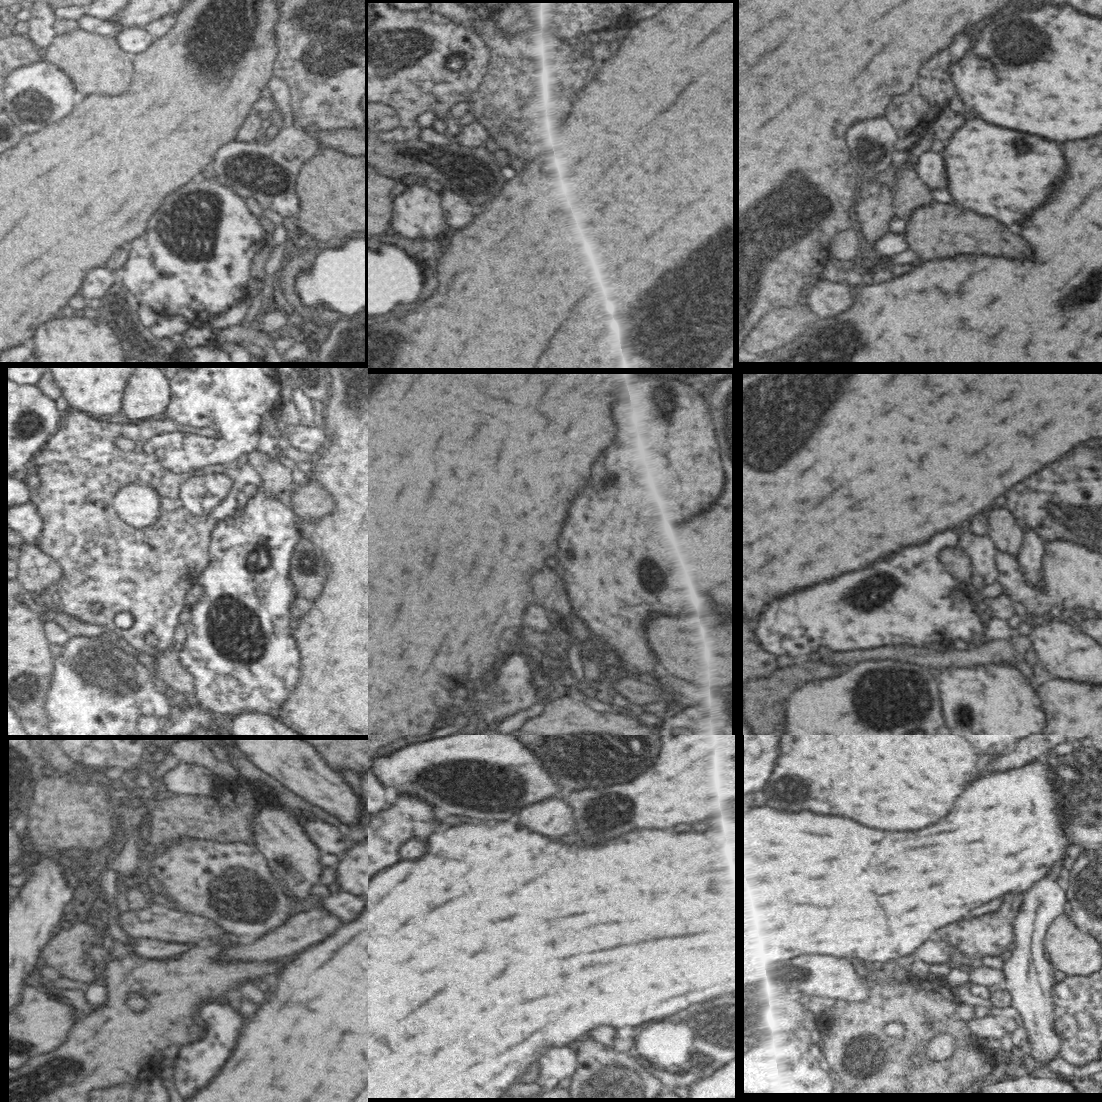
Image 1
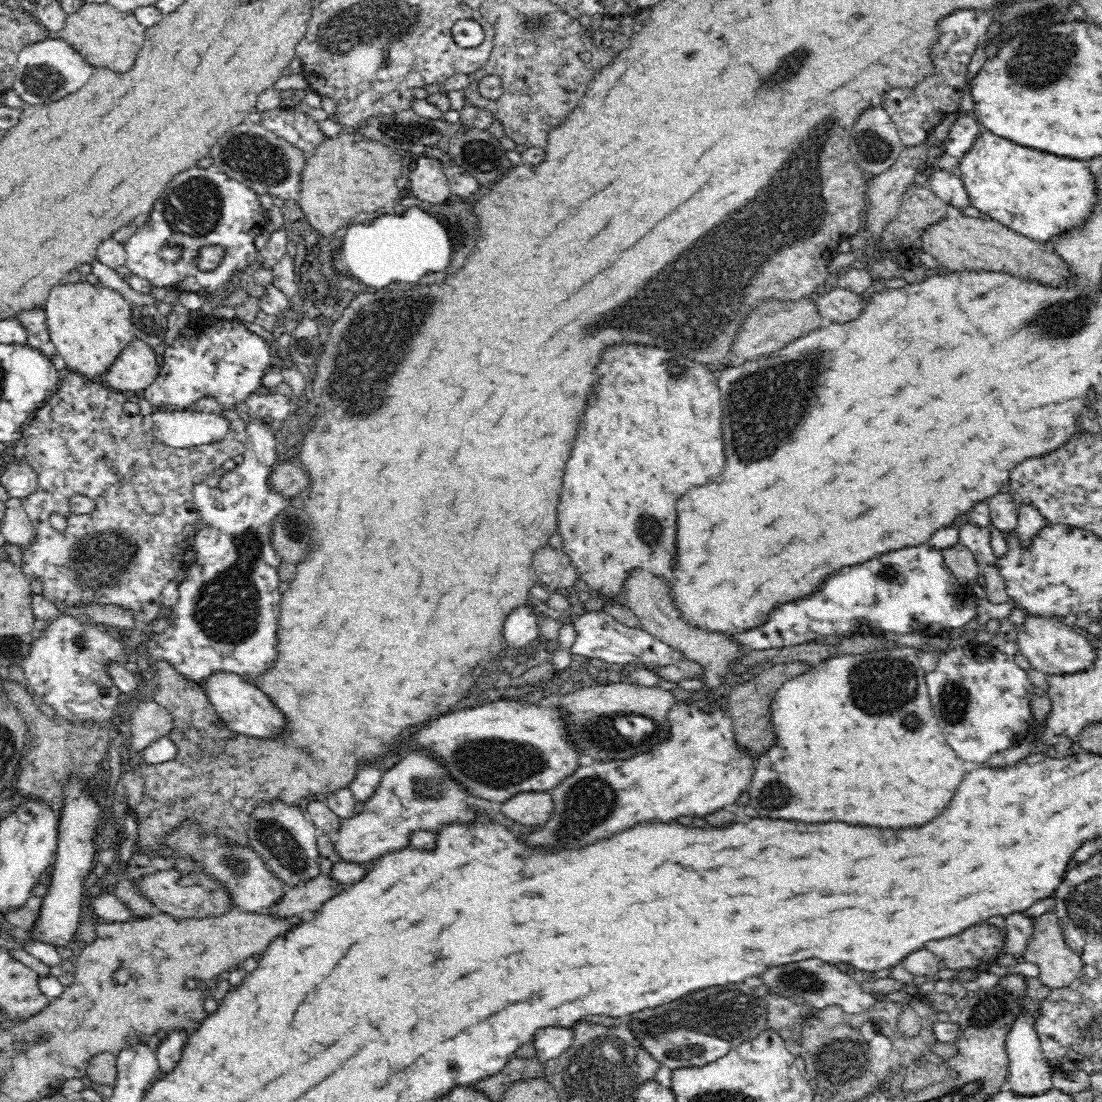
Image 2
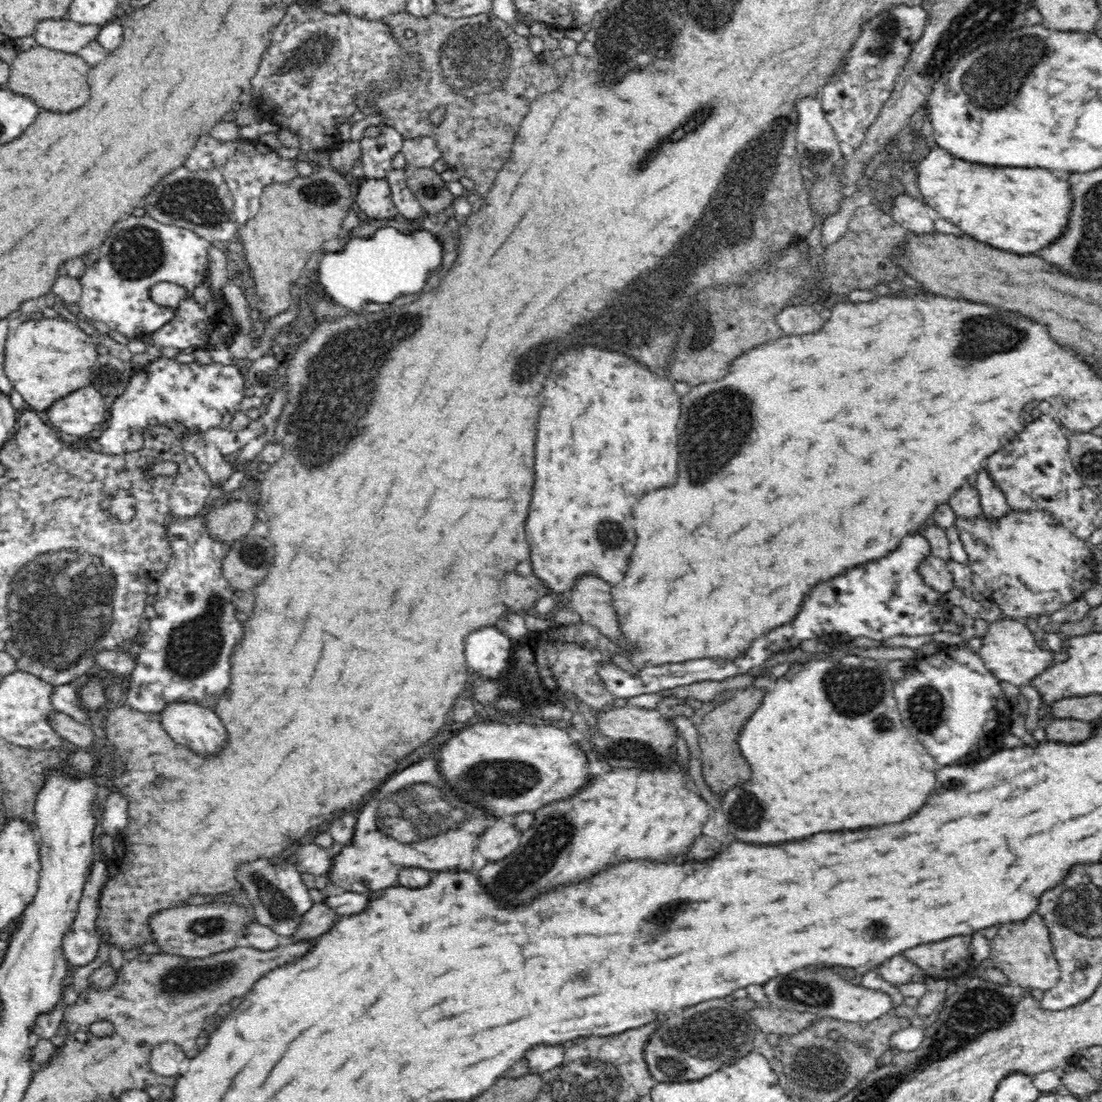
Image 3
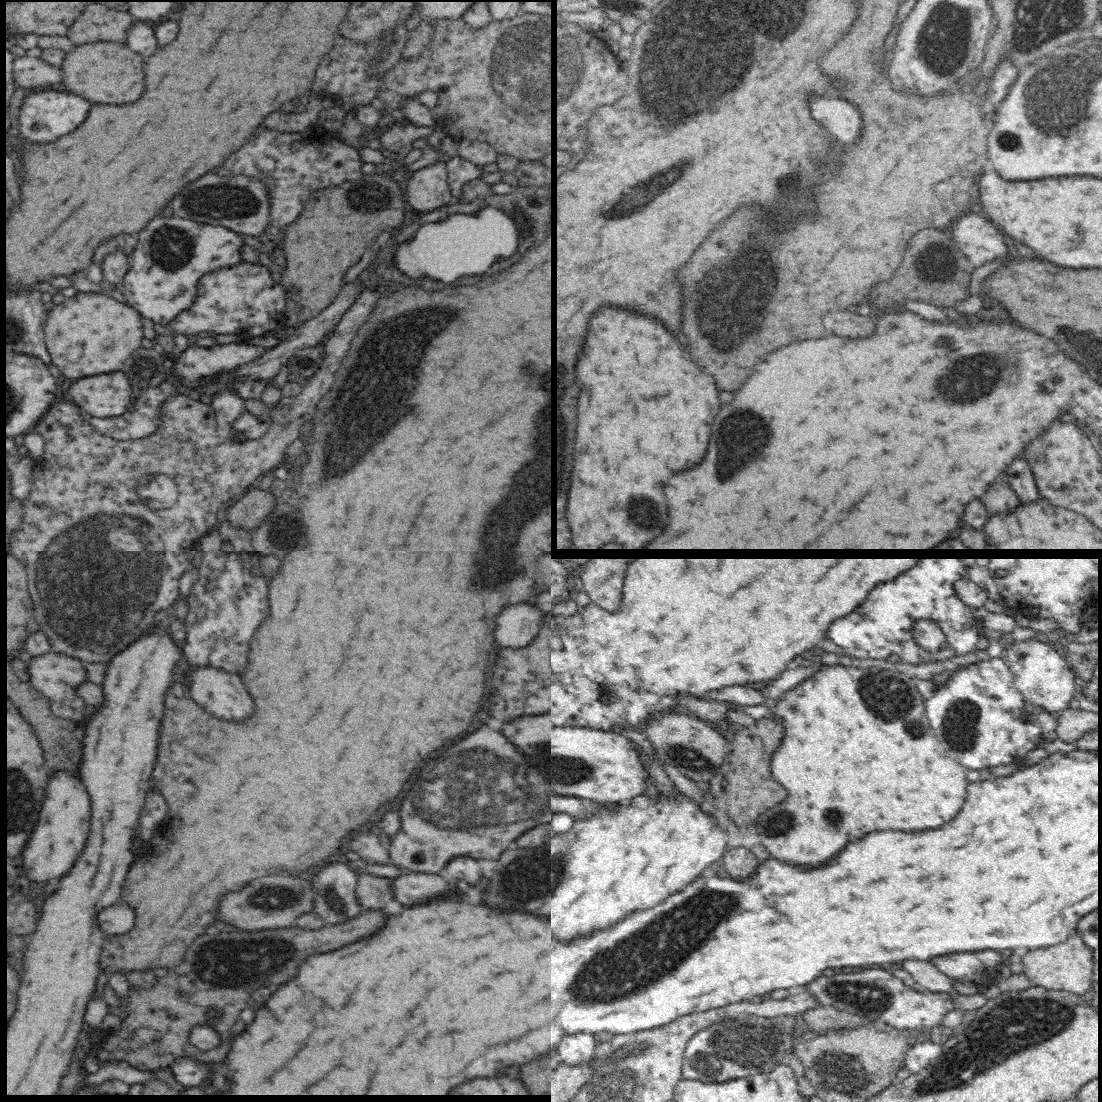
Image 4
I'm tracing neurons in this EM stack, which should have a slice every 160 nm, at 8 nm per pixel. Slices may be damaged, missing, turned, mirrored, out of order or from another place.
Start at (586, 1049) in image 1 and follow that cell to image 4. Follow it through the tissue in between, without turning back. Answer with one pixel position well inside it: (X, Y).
(632, 1073)

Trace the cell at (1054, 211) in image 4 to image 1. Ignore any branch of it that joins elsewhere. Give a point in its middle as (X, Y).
(994, 169)

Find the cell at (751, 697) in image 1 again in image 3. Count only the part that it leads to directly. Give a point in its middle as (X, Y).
(723, 765)

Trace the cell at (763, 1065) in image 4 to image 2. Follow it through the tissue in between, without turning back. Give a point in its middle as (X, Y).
(696, 1039)

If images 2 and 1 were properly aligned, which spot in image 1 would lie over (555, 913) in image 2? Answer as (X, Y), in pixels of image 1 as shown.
(564, 931)

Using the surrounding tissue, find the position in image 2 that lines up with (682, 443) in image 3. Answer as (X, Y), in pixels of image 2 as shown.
(725, 427)

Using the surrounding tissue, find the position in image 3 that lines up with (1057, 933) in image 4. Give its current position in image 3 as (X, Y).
(1023, 920)

